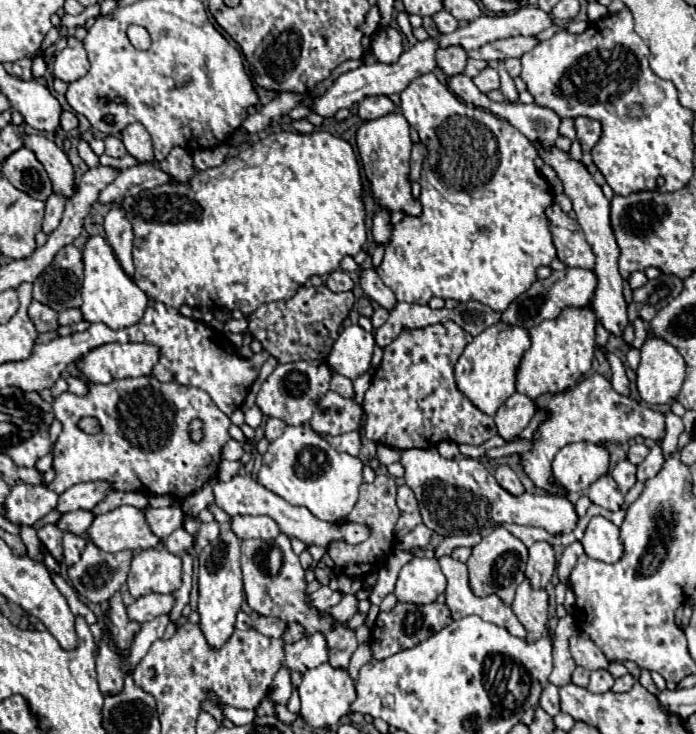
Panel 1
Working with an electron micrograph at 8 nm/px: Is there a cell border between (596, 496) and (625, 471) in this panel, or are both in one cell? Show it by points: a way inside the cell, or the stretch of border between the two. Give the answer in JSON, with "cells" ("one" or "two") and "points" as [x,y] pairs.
{"cells":"two","points":[[609,475],[610,477],[612,477],[612,479],[615,479],[615,482],[618,484],[621,494],[624,495]]}

